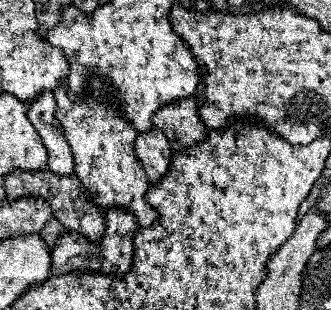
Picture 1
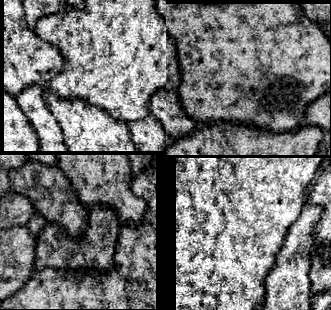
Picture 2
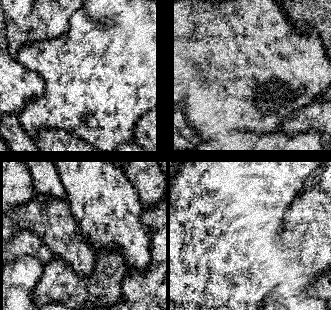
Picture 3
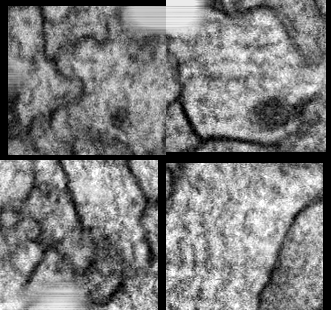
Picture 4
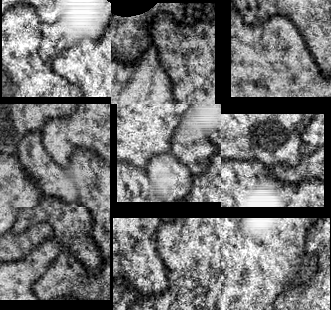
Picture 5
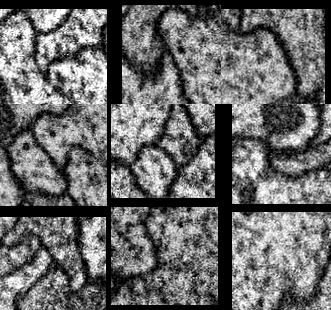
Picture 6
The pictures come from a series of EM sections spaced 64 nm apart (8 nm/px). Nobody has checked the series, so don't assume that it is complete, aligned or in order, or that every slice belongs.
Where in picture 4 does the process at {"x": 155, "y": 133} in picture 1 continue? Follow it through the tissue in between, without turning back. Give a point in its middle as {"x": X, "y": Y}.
{"x": 152, "y": 175}

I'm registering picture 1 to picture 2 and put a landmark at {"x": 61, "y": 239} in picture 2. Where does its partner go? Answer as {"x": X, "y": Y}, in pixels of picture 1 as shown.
{"x": 76, "y": 250}

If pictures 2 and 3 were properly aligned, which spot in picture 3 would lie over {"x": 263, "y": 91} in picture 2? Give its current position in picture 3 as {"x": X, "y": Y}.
{"x": 261, "y": 89}

